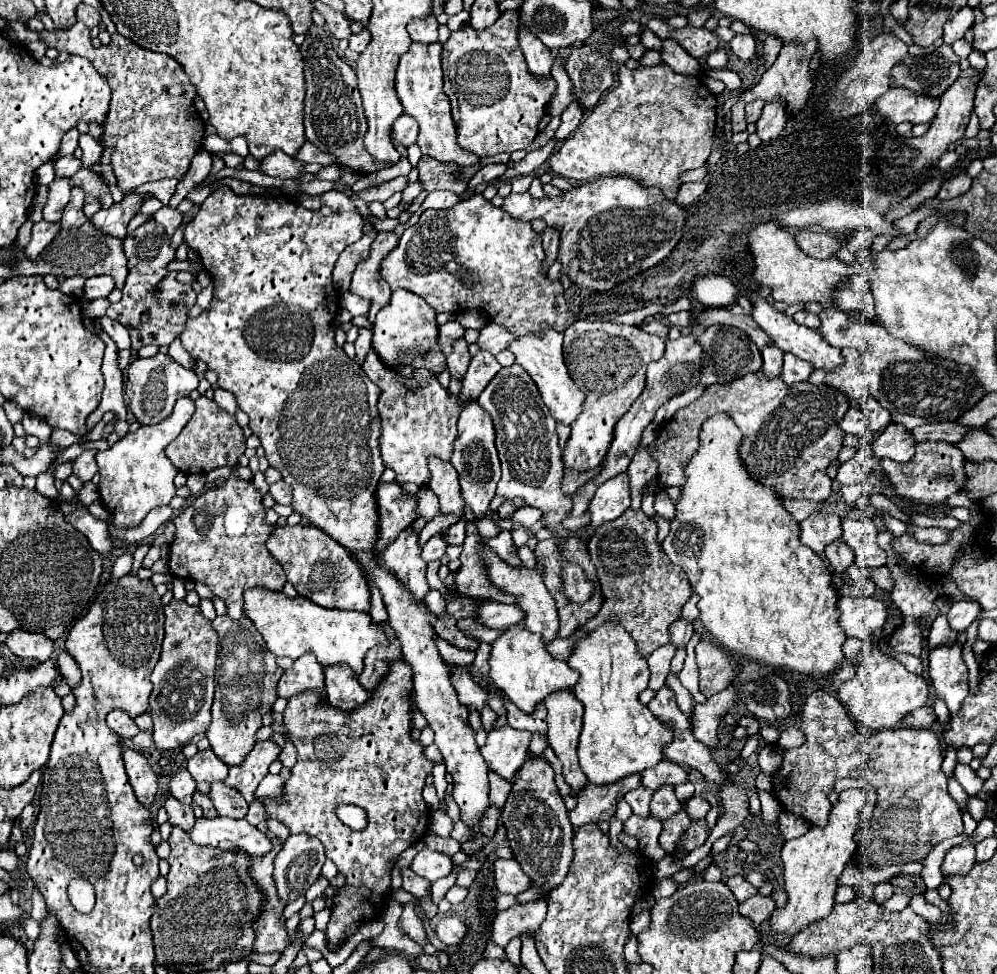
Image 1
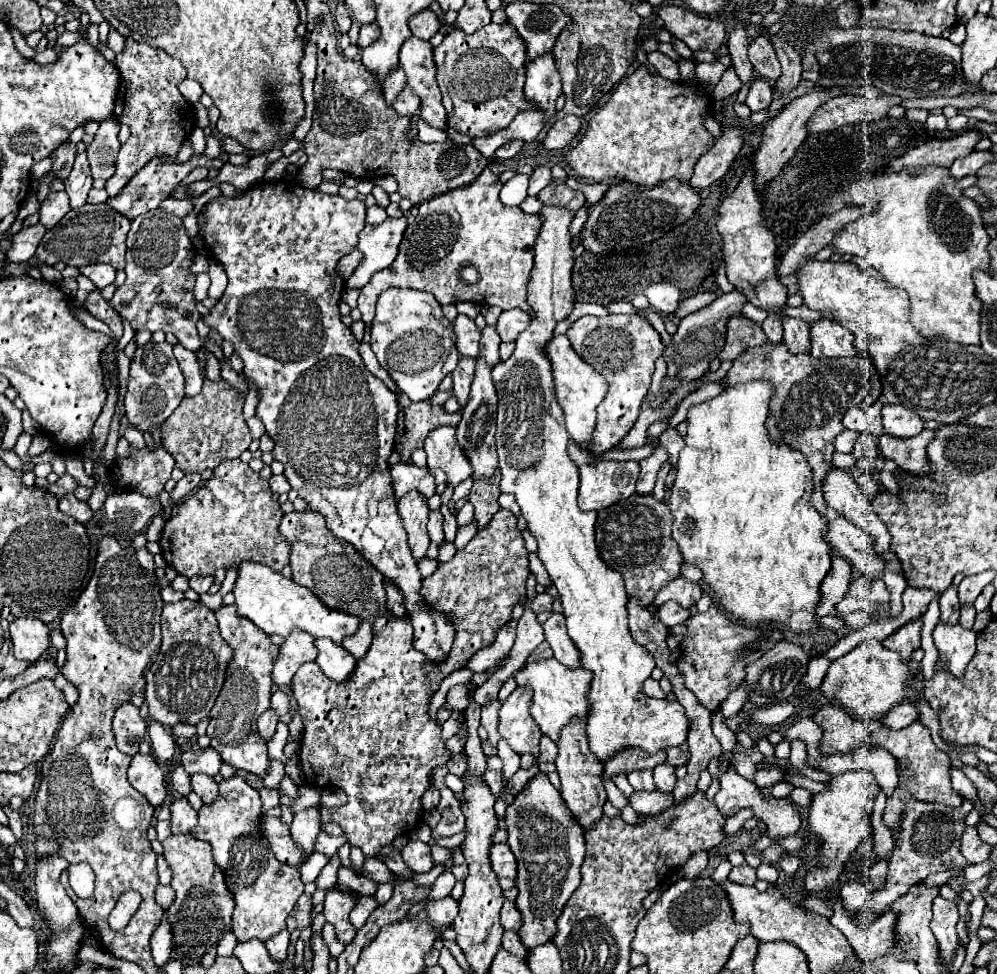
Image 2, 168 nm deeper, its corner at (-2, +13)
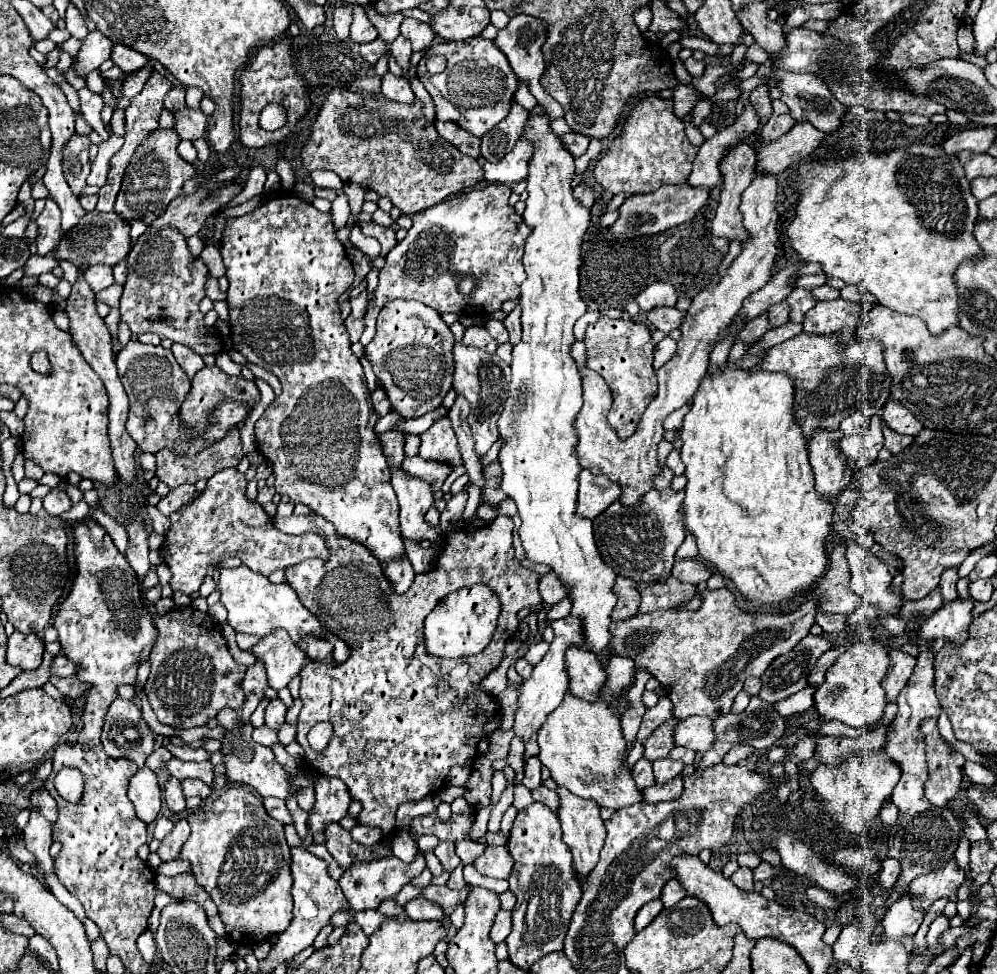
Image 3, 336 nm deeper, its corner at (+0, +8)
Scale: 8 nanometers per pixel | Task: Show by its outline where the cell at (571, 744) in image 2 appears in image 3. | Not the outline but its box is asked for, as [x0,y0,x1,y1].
[558,788,606,882]

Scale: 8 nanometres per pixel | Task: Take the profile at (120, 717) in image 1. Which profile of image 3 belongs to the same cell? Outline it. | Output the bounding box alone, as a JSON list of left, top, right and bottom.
[102,698,164,768]

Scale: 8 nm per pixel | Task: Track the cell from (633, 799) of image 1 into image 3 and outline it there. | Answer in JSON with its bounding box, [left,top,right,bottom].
[632,758,654,790]

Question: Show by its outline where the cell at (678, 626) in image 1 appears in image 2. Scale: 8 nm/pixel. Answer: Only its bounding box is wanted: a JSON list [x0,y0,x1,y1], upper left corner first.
[656,577,702,609]

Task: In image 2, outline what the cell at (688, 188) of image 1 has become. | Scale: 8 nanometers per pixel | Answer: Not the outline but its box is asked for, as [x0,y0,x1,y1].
[690,127,742,191]

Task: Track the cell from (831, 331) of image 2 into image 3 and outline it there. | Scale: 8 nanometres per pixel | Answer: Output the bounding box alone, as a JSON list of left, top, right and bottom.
[804,298,860,342]

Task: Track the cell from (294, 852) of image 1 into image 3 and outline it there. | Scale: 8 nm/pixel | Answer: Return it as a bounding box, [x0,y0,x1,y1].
[308,776,352,832]

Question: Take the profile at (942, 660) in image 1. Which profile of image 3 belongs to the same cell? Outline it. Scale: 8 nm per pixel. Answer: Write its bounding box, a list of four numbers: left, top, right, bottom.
[920,600,974,642]

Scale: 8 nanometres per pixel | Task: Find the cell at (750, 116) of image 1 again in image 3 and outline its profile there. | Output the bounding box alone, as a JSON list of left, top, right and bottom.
[750,84,772,118]

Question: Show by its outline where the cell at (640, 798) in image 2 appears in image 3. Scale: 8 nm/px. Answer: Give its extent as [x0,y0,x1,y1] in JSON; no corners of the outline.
[644,774,682,802]

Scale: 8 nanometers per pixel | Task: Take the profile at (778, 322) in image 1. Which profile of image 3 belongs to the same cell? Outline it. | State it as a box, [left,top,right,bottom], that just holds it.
[712,142,756,242]

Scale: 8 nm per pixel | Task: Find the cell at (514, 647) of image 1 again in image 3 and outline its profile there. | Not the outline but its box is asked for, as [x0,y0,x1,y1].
[538,694,642,810]

